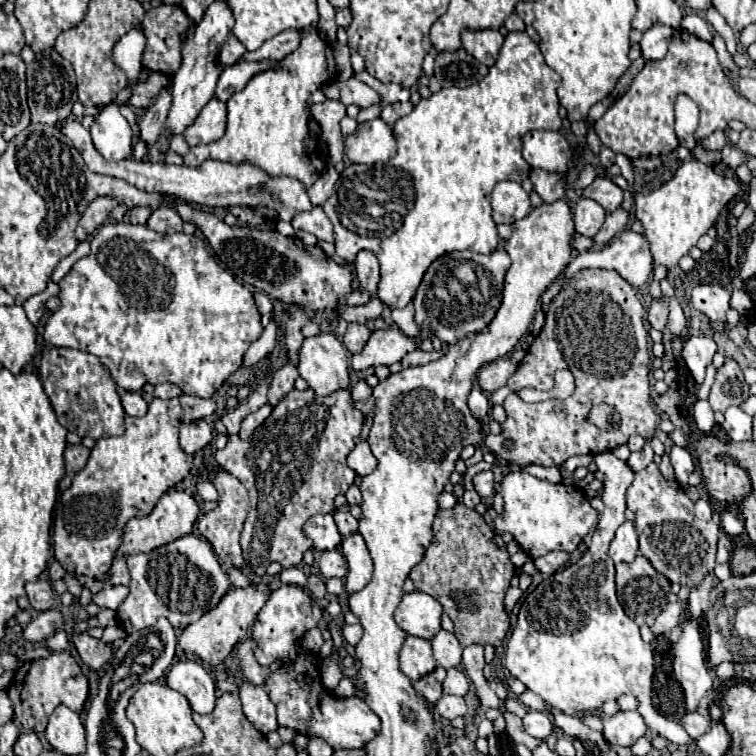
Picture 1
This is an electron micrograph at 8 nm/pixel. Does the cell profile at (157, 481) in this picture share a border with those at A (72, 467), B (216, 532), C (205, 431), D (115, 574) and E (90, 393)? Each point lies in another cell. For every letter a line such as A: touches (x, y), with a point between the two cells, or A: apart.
A: touches (85, 465)
B: apart
C: touches (179, 443)
D: touches (137, 517)
E: touches (115, 436)

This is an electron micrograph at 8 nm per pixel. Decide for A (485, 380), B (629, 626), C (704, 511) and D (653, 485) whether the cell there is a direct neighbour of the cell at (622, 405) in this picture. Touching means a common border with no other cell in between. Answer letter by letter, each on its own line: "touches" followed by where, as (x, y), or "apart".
A: touches (511, 375)
B: touches (602, 452)
C: apart
D: apart

